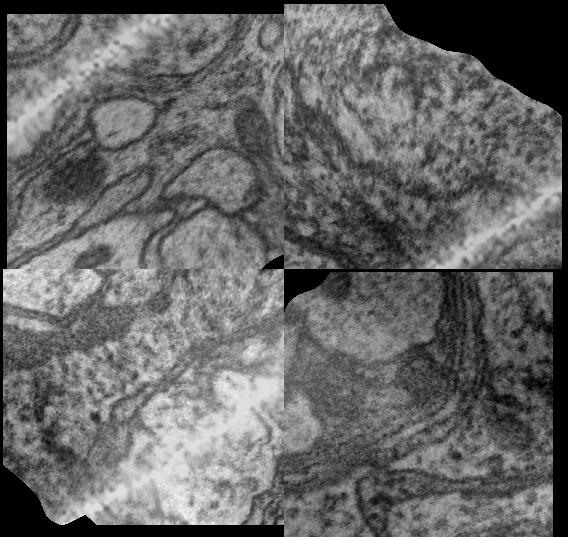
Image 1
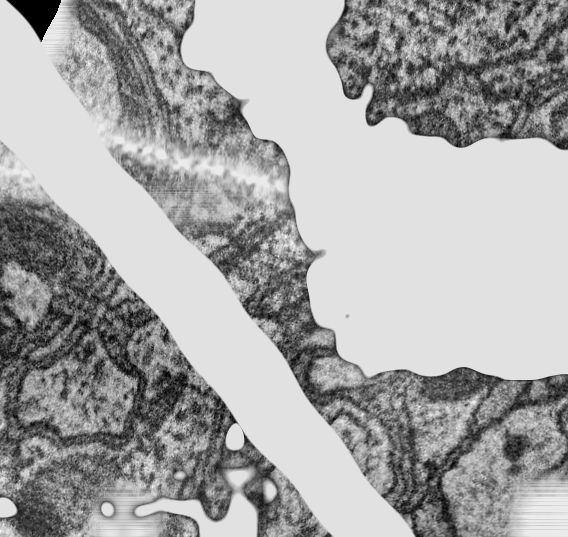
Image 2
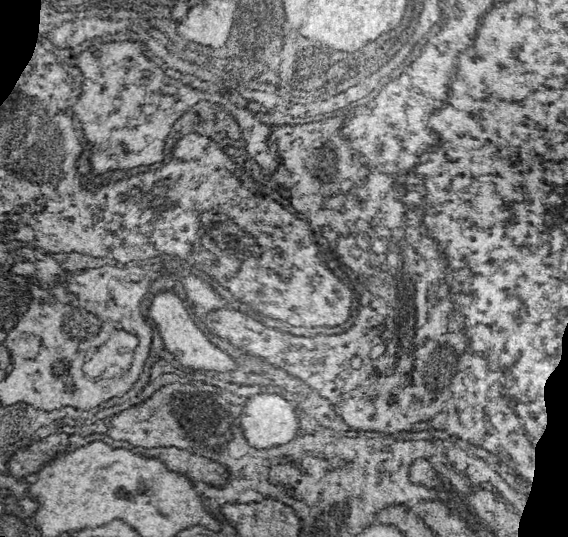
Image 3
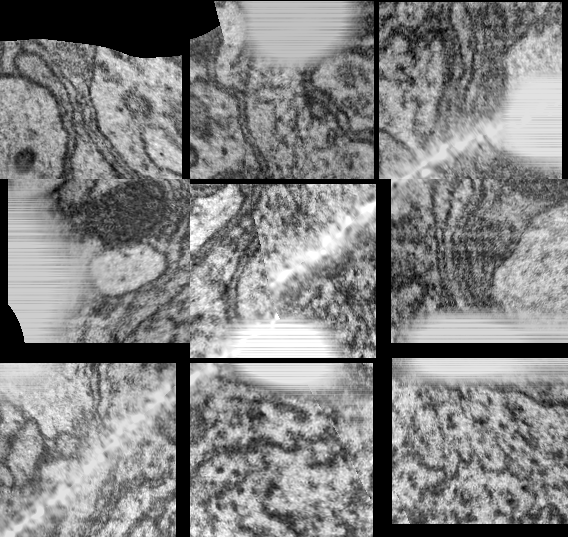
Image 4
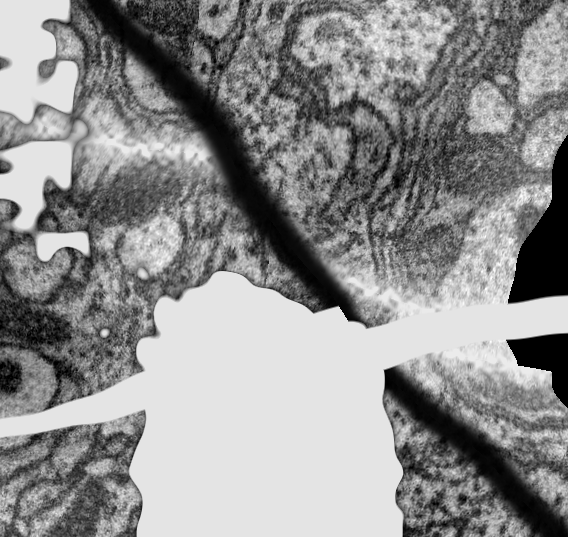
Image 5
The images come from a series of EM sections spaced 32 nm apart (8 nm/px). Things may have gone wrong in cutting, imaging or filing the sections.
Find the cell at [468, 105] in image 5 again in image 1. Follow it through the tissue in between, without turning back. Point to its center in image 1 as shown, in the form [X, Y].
[297, 429]

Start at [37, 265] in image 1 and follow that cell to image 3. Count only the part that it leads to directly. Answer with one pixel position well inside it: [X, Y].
[80, 490]

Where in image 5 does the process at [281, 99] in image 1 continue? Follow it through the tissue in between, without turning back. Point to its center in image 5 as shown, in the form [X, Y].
[14, 386]

